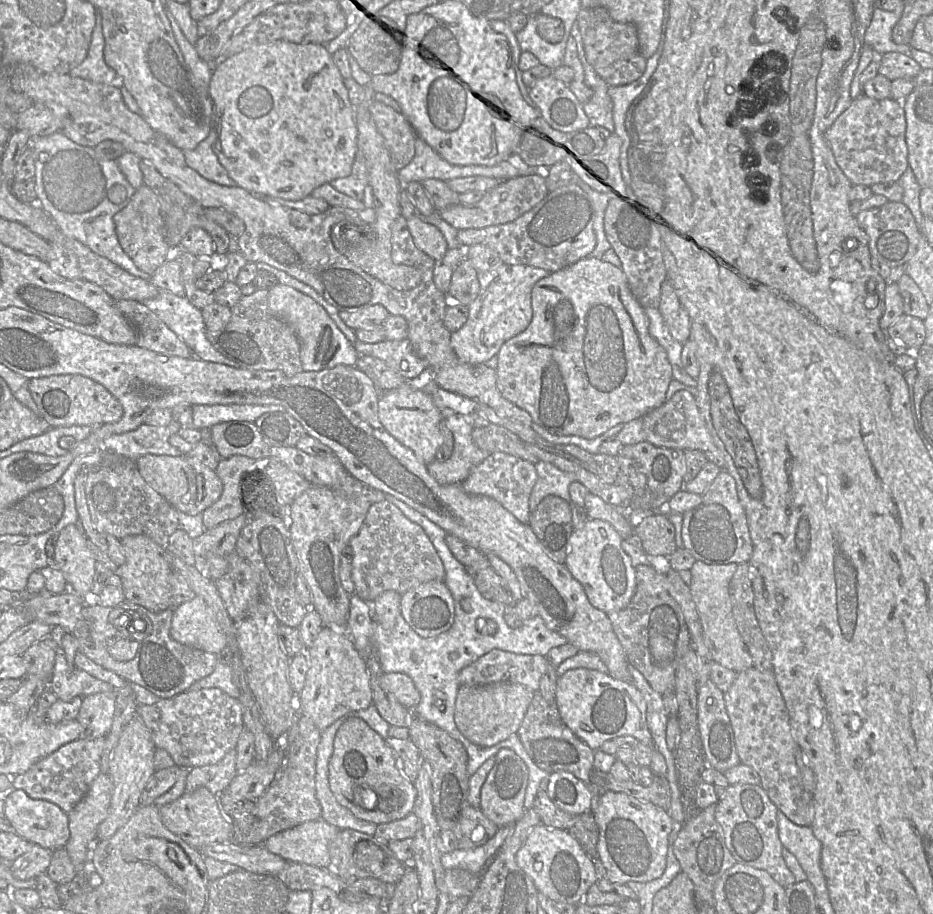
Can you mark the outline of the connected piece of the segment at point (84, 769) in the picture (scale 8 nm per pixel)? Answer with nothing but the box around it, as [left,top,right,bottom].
[12,737,106,813]

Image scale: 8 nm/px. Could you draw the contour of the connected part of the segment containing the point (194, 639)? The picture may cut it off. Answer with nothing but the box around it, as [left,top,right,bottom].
[170,595,227,654]

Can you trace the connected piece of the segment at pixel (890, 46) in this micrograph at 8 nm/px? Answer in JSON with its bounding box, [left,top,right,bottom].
[864,3,911,56]

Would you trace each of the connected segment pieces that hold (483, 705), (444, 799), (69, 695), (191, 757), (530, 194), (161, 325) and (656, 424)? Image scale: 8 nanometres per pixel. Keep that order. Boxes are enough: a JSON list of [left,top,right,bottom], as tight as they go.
[[454,682,535,747],[409,711,469,831],[49,646,115,702],[136,688,244,769],[439,174,548,230],[115,300,193,357],[642,390,716,452]]

